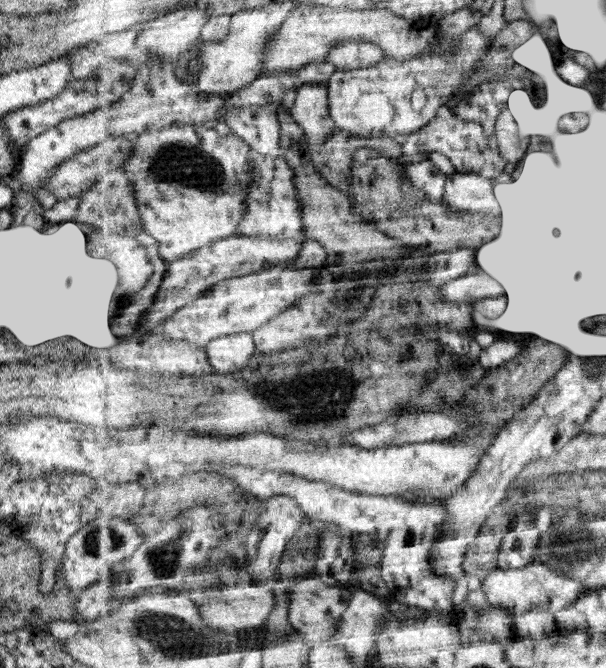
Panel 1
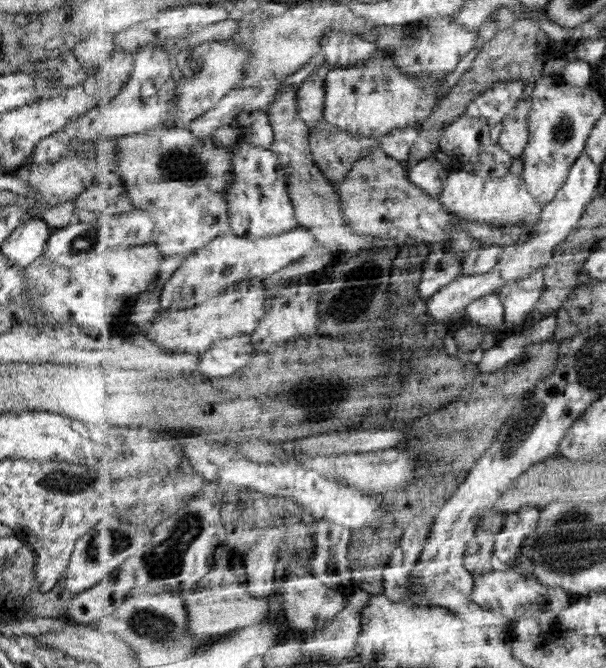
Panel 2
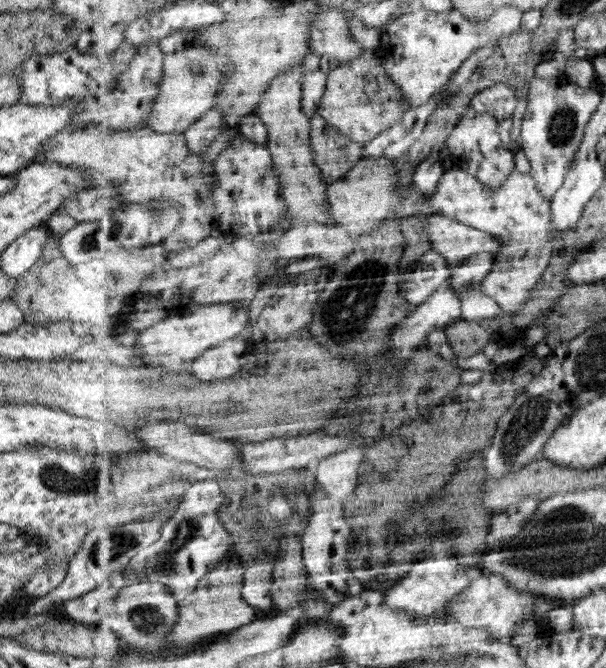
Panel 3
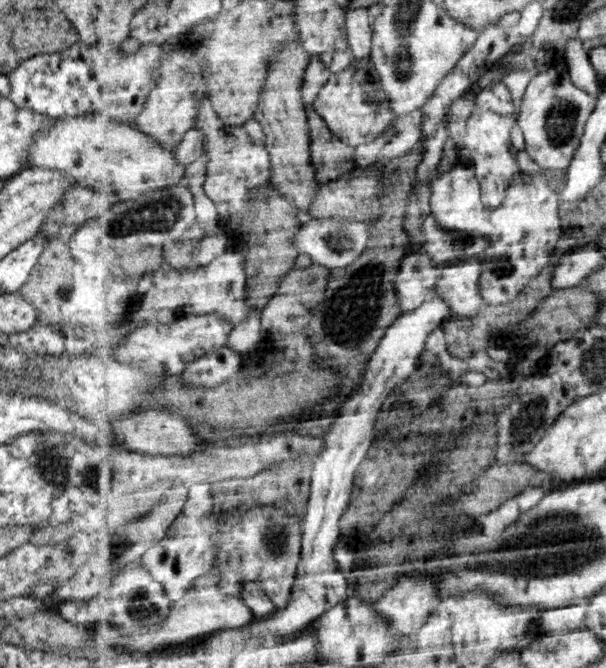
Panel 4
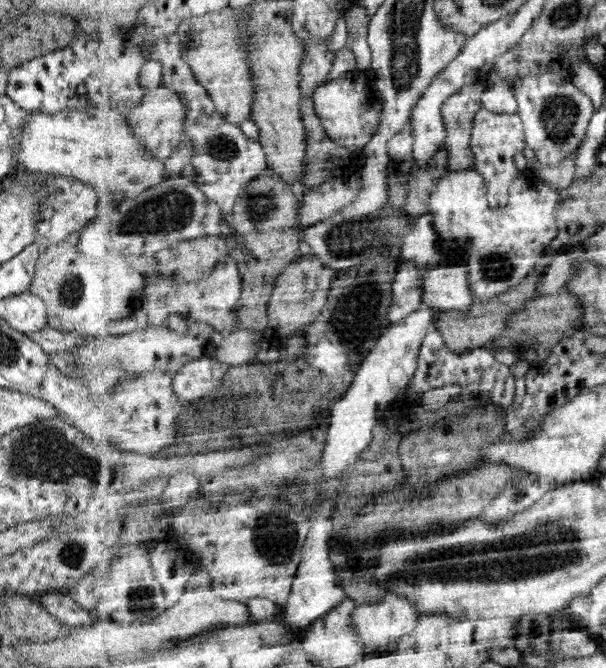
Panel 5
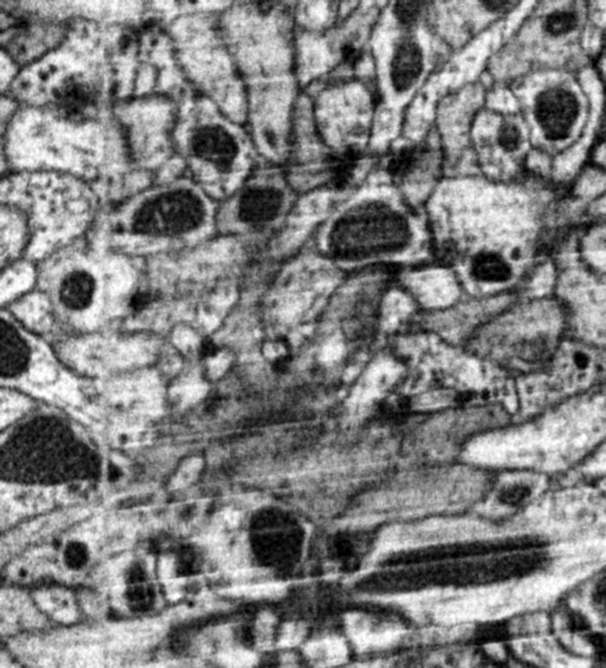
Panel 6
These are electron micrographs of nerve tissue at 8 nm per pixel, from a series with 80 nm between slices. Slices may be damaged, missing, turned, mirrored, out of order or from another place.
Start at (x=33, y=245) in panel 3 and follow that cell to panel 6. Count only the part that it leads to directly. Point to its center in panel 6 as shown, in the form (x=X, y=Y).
(x=16, y=280)

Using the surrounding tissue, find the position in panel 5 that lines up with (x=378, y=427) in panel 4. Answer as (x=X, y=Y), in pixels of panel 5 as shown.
(x=378, y=427)

